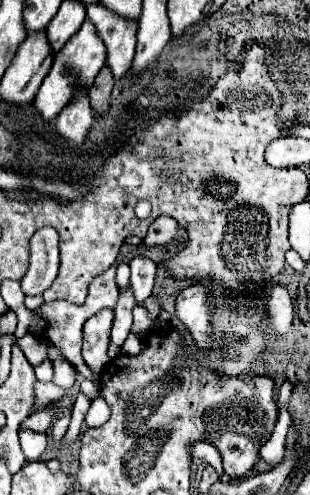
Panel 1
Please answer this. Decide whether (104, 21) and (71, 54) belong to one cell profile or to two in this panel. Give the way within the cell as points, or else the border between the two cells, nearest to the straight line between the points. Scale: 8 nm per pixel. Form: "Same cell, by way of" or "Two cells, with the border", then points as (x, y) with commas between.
Two cells, with the border (86, 19), (89, 19), (90, 23), (94, 24), (94, 29), (102, 38), (102, 43), (105, 43), (106, 65)

